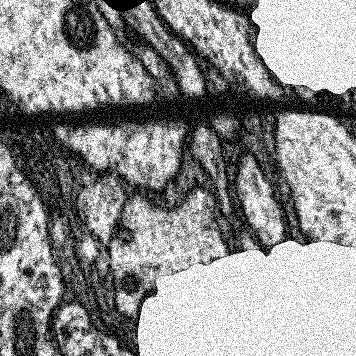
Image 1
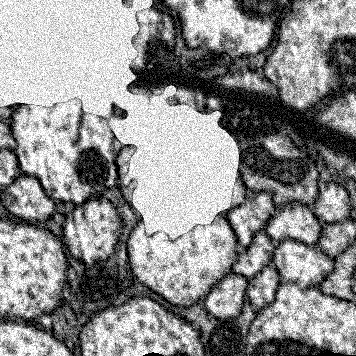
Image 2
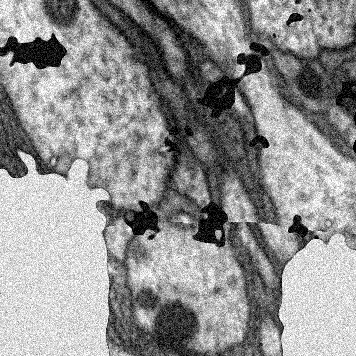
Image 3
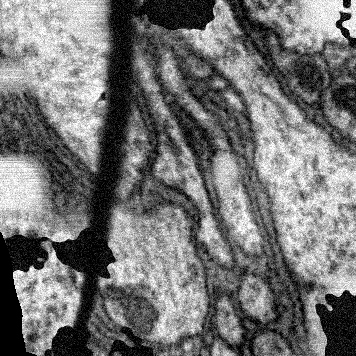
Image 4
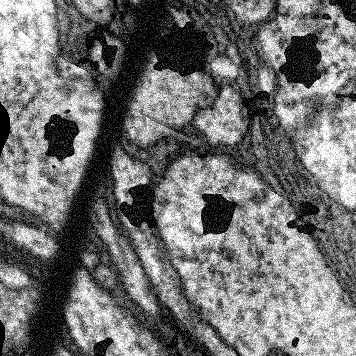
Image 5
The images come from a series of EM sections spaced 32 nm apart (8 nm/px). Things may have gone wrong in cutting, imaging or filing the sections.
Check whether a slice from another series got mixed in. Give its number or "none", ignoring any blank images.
2

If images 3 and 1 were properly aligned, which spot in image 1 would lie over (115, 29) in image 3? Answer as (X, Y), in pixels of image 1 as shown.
(132, 52)

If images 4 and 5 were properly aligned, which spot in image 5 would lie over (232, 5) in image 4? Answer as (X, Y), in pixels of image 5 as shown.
(71, 340)

